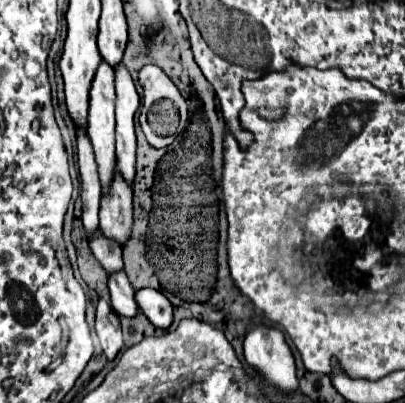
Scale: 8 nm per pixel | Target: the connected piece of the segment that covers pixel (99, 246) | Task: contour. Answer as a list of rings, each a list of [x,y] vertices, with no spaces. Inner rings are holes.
[[[96,232],[90,238],[90,250],[94,254],[94,258],[102,264],[102,268],[106,270],[106,274],[114,274],[124,270],[122,264],[122,248],[118,248],[118,244],[114,240],[108,240],[106,236],[102,236],[100,232]]]

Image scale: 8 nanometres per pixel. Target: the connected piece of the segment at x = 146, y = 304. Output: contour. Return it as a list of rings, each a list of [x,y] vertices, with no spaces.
[[[144,288],[136,292],[136,302],[142,310],[142,314],[160,330],[168,330],[172,320],[174,320],[174,312],[172,312],[172,304],[170,300],[152,288]]]

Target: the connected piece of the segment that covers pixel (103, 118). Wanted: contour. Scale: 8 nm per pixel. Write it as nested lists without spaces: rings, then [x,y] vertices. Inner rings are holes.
[[[102,62],[90,90],[90,110],[88,110],[88,136],[96,156],[98,176],[102,192],[108,194],[108,188],[114,178],[114,72]]]

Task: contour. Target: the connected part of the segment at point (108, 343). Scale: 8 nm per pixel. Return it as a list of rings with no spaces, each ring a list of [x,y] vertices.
[[[102,298],[96,308],[96,332],[106,358],[114,360],[122,350],[124,342],[122,342],[122,330],[120,330],[120,316],[112,310],[106,298]]]

